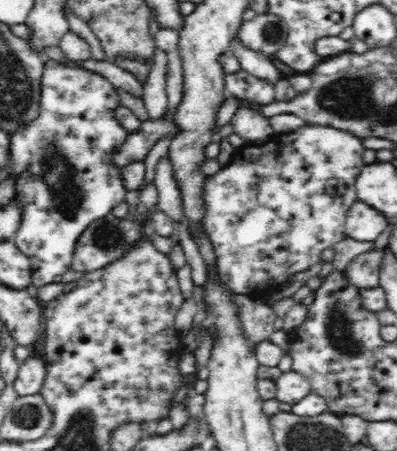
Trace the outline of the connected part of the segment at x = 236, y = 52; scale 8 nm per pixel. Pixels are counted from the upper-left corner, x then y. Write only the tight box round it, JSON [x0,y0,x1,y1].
[232,37,282,86]

